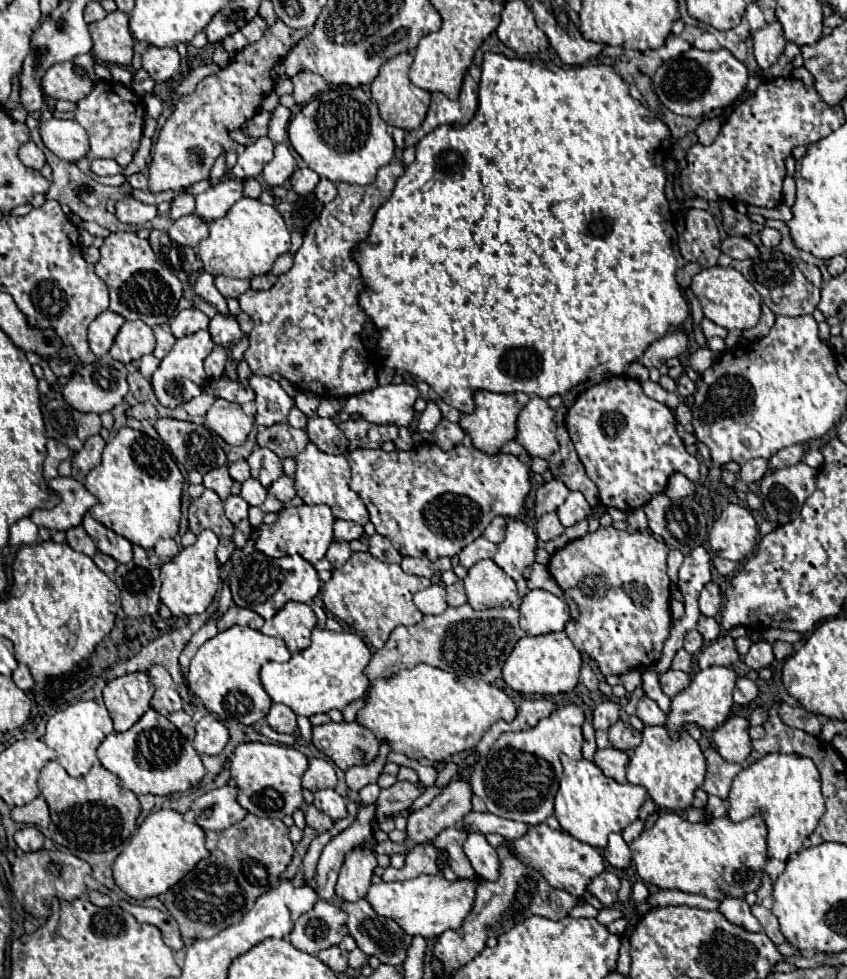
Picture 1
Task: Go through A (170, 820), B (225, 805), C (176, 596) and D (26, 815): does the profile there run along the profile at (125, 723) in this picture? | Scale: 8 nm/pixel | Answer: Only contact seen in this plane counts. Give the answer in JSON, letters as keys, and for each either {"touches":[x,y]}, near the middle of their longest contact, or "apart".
{"A":"apart","B":"apart","C":"apart","D":"apart"}

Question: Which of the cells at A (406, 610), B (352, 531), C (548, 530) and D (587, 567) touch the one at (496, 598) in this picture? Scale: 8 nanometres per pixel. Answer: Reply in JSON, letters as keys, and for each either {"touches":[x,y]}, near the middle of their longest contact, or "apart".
{"A":"apart","B":"apart","C":"apart","D":"apart"}

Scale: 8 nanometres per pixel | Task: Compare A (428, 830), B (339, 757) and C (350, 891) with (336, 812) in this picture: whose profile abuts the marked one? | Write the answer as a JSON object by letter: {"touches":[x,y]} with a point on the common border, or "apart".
{"A":"apart","B":"apart","C":"apart"}

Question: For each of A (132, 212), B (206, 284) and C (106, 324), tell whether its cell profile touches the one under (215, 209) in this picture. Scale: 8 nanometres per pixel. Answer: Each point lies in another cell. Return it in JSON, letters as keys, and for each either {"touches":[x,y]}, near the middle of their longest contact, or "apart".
{"A":"apart","B":"apart","C":"apart"}

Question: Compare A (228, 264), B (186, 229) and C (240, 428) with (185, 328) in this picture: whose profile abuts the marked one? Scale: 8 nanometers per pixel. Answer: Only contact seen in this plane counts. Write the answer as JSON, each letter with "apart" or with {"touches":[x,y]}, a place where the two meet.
{"A":"apart","B":"apart","C":"apart"}

